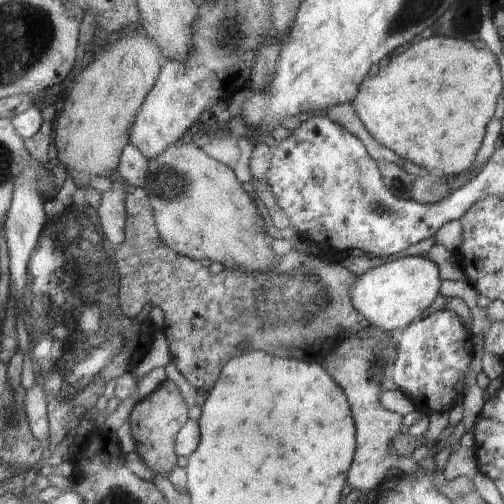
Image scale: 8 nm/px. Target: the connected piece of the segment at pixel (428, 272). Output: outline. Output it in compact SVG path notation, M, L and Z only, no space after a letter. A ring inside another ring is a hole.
M424 256L401 257L382 263L358 275L351 286L350 295L354 307L370 326L395 332L416 321L420 314L434 302L440 288L440 269Z

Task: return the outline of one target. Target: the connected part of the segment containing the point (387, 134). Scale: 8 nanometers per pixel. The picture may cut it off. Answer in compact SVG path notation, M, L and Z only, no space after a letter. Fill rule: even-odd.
M432 36L428 40L412 44L402 54L394 56L380 72L373 77L368 76L359 86L352 106L371 136L400 158L444 177L462 174L472 166L477 157L486 134L486 126L496 112L496 104L502 92L497 59L488 48L476 48L472 40Z

